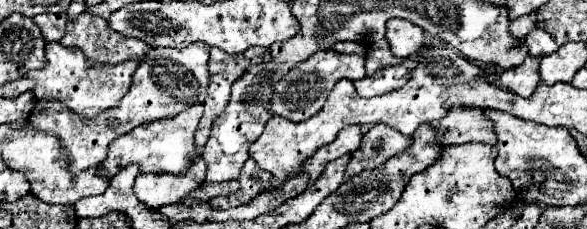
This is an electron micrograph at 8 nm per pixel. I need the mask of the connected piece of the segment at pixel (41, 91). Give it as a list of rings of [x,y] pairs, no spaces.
[[[47,43],[47,67],[29,75],[37,81],[37,87],[33,89],[37,99],[59,101],[63,105],[69,105],[69,109],[83,117],[93,117],[121,101],[121,97],[129,89],[131,75],[135,73],[137,65],[137,61],[123,61],[117,65],[99,63],[97,67],[93,67],[89,65],[83,51],[77,51],[75,47],[63,47],[61,43]]]

